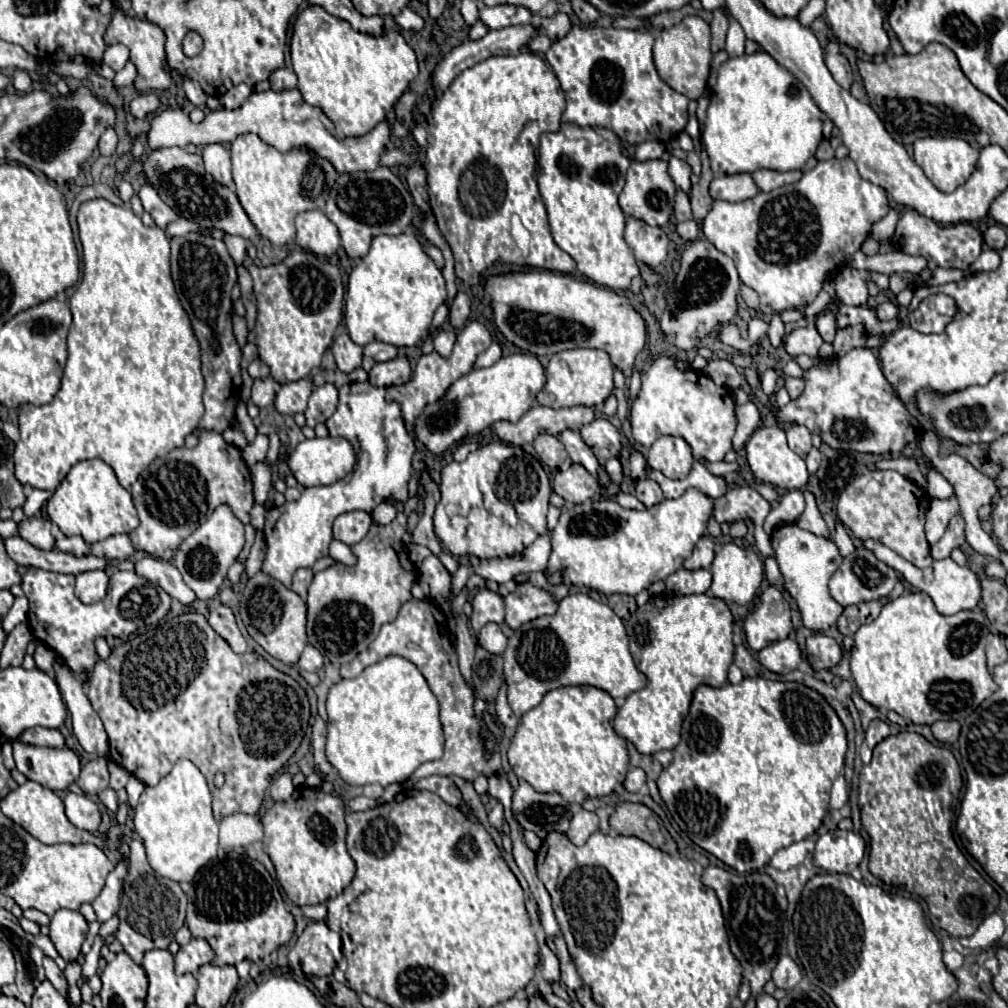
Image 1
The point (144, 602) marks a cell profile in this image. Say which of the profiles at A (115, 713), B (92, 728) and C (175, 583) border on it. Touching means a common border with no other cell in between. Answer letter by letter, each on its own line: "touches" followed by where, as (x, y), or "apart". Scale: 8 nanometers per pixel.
A: touches (133, 635)
B: touches (74, 673)
C: touches (154, 583)

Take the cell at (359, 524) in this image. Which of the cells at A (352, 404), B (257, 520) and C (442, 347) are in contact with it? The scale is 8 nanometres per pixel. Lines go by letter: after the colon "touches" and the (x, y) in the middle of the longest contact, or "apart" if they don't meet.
A: touches (344, 513)
B: apart
C: apart

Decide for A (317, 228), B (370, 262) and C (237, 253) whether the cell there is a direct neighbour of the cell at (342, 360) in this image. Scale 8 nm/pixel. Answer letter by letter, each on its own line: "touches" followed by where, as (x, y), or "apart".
A: apart
B: touches (352, 339)
C: apart

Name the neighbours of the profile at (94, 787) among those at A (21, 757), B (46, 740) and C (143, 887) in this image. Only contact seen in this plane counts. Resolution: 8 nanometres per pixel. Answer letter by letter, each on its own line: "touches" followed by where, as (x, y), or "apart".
A: touches (79, 773)
B: apart
C: apart

